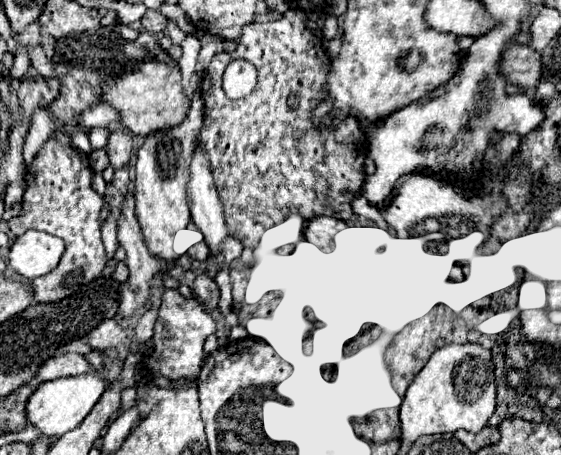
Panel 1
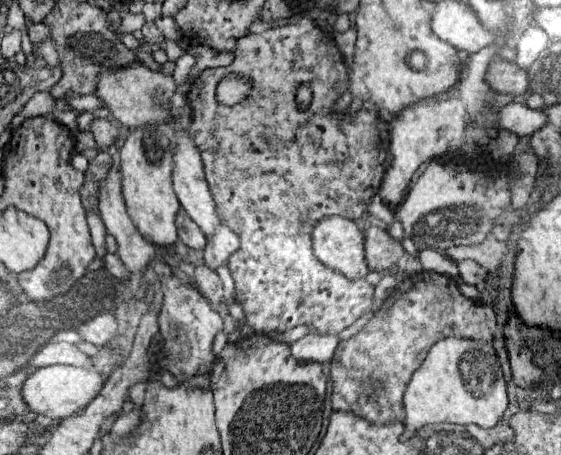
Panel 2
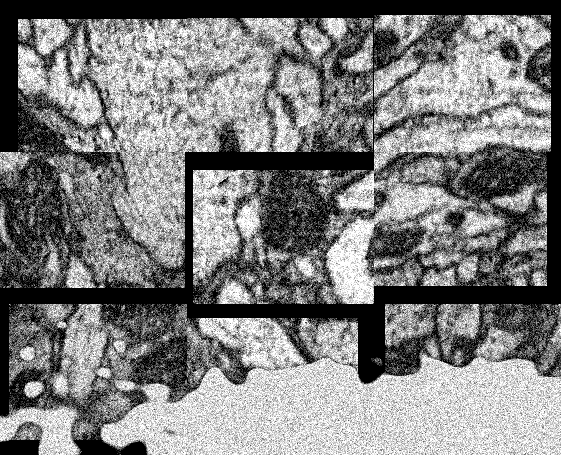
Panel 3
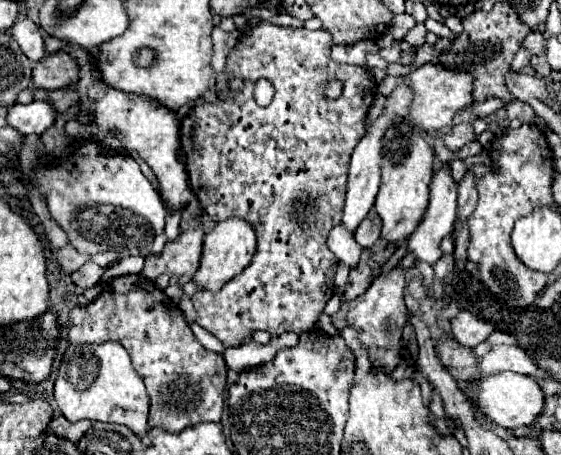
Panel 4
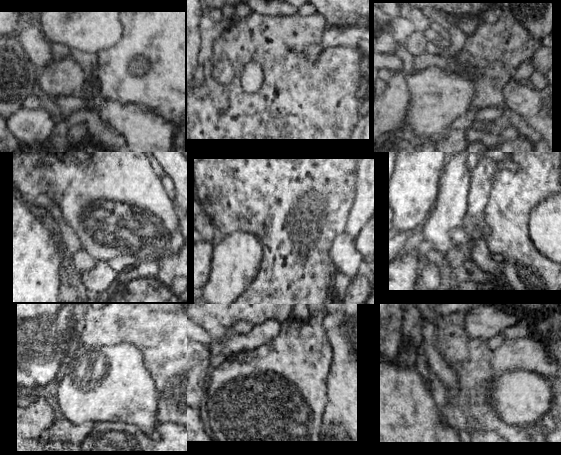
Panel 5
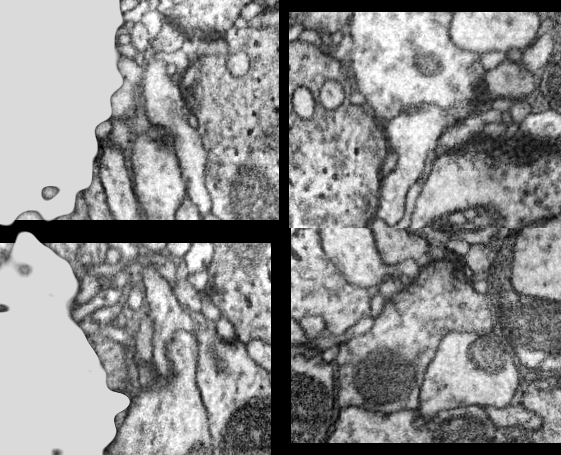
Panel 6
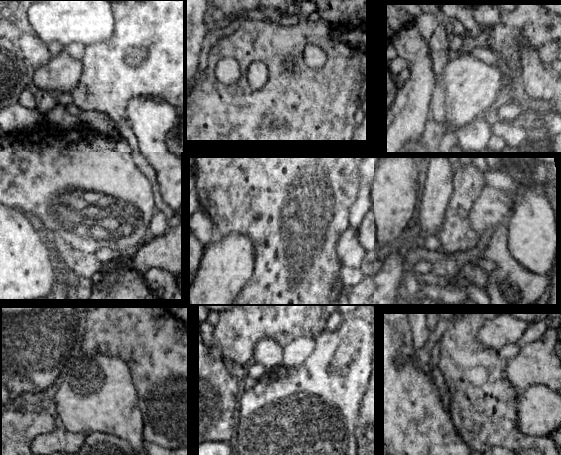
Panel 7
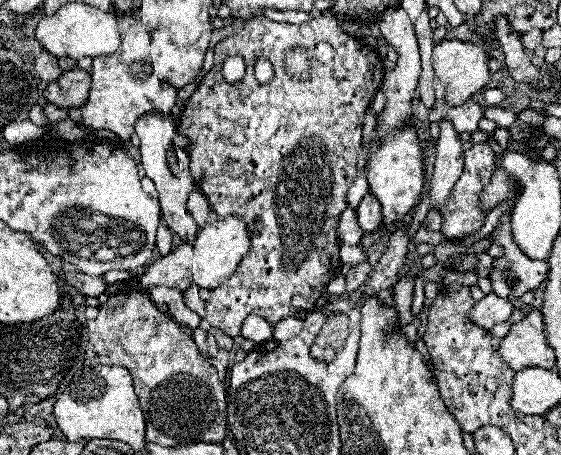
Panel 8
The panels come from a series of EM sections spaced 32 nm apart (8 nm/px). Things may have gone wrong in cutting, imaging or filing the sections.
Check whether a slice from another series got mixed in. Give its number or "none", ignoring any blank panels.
3

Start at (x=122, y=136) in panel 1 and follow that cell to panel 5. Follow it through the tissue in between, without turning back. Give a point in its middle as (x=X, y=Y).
(x=455, y=142)

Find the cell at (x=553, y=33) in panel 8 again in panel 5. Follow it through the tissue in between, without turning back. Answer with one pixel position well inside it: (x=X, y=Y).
(x=543, y=59)

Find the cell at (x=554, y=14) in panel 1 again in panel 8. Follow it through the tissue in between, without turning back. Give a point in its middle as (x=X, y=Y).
(x=47, y=69)

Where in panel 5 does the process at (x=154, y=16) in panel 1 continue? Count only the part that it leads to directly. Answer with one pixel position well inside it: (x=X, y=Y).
(x=416, y=44)

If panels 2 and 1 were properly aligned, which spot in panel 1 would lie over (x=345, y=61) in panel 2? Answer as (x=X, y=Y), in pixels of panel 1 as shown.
(x=332, y=66)

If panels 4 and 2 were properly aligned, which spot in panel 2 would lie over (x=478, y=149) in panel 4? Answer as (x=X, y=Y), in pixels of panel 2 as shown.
(x=79, y=143)

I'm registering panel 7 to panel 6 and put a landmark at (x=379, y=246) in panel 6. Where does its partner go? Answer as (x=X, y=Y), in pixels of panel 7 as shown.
(x=197, y=266)

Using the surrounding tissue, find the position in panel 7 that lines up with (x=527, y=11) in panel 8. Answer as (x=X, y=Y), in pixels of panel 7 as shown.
(x=548, y=23)

